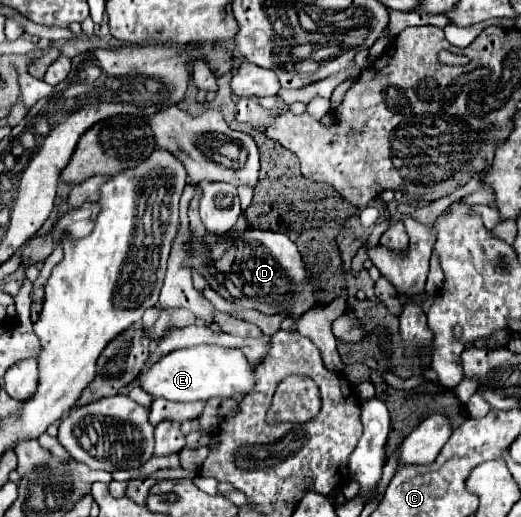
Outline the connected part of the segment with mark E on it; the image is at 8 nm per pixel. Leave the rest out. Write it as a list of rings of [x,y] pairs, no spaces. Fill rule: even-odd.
[[[194,345],[168,353],[156,365],[144,369],[138,381],[152,397],[164,397],[168,401],[208,401],[212,397],[232,399],[234,395],[248,395],[256,385],[254,373],[256,371],[244,357],[242,349],[222,345]]]

